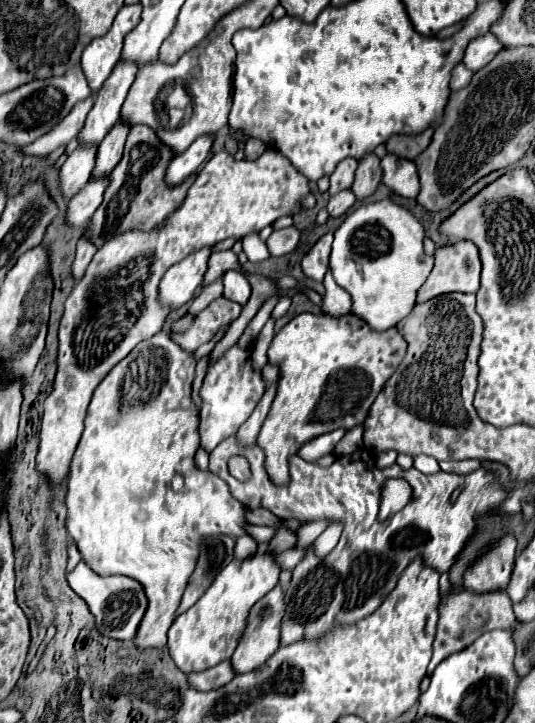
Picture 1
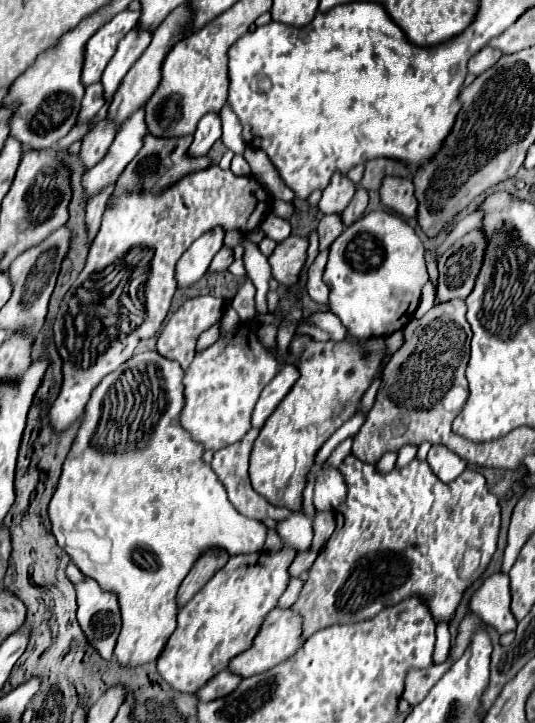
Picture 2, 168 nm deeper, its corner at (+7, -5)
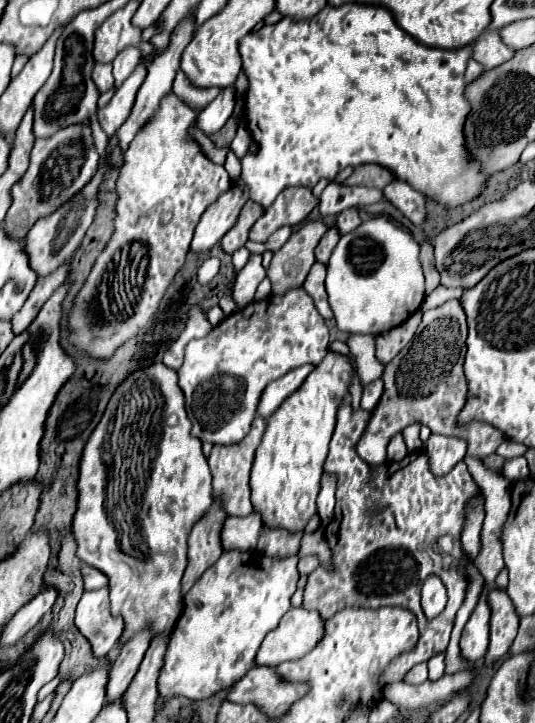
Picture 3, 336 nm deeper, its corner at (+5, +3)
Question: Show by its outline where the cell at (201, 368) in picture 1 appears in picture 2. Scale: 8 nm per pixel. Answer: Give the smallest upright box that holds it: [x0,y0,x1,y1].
[196,322,221,351]

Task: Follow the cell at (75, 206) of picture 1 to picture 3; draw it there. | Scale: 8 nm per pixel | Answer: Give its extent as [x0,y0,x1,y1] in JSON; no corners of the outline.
[115,17,195,151]

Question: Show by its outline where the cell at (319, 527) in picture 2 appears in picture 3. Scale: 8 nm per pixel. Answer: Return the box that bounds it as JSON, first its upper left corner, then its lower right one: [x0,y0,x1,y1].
[251,351,355,531]

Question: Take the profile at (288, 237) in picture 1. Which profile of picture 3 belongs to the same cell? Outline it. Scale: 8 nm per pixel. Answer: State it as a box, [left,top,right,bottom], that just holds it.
[267,221,327,295]

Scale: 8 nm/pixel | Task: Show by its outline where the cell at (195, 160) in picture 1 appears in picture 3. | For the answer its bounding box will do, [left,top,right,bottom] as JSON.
[195,87,235,135]

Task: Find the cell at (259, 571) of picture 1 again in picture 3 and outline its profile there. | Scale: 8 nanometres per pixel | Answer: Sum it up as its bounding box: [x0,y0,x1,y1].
[159,551,297,699]

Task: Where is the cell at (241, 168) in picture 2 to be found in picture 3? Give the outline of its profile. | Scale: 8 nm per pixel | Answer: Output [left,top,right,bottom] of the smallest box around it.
[231,127,251,159]

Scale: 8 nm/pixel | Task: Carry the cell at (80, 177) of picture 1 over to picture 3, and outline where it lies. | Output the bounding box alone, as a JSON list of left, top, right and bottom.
[99,65,145,137]

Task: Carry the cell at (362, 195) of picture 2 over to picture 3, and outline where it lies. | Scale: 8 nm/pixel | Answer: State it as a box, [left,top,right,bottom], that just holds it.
[337,207,361,235]

